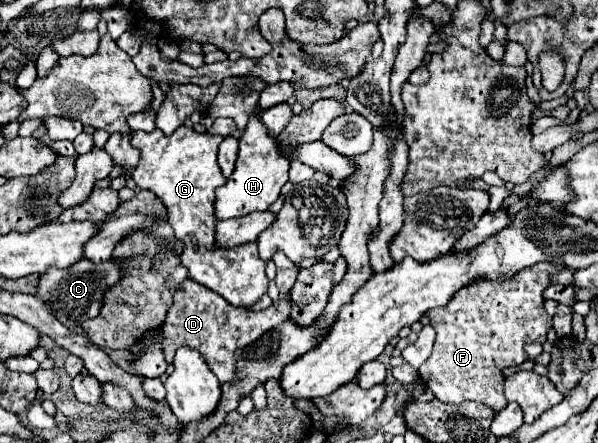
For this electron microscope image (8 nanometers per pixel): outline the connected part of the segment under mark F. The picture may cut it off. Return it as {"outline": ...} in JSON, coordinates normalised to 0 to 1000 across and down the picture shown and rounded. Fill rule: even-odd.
{"outline":[[[893,598],[890,607],[876,607],[876,616],[863,616],[856,634],[796,634],[796,643],[769,652],[769,661],[763,661],[763,670],[742,698],[722,698],[722,707],[716,707],[719,734],[729,743],[729,770],[722,801],[702,824],[699,847],[706,865],[729,892],[729,901],[742,910],[803,905],[826,928],[839,928],[846,919],[849,905],[839,887],[839,833],[873,824],[883,810],[876,792],[880,774],[913,774],[913,752],[923,743],[923,716],[910,698],[906,657],[920,643],[920,625],[936,612],[943,607],[923,607],[923,598]]]}

